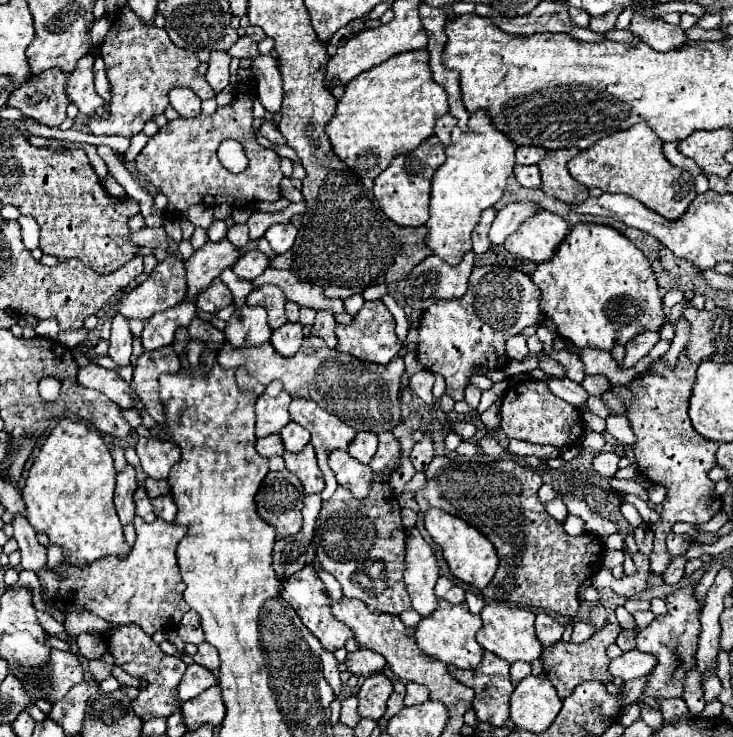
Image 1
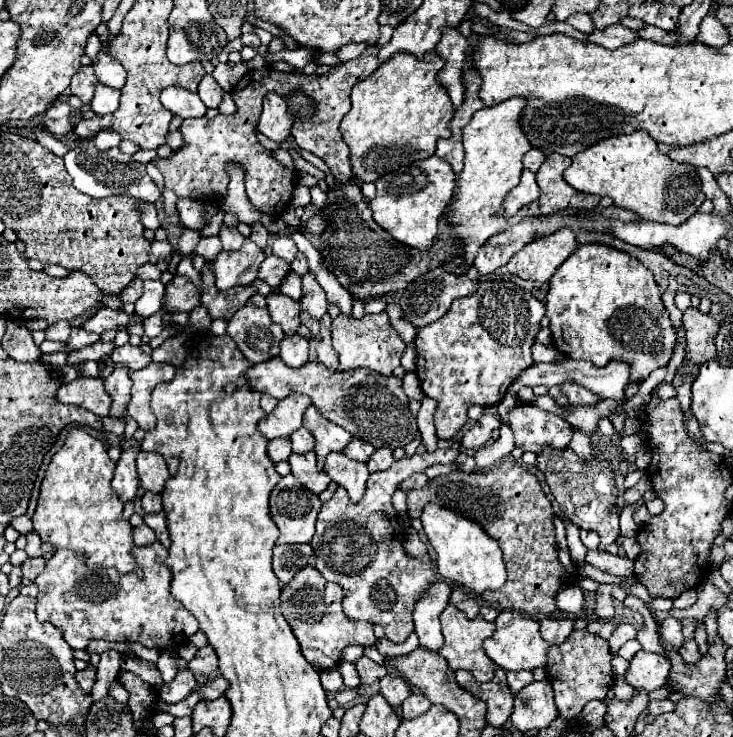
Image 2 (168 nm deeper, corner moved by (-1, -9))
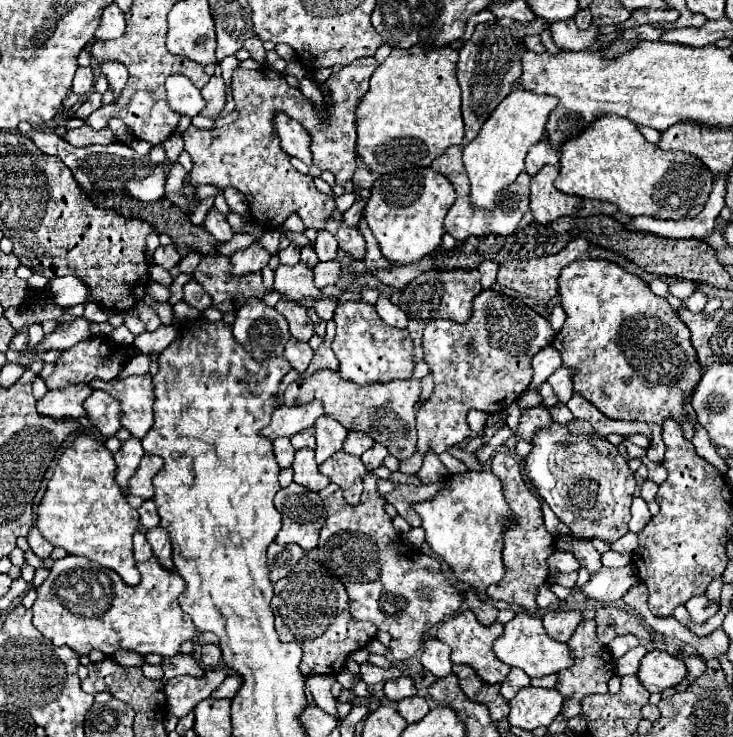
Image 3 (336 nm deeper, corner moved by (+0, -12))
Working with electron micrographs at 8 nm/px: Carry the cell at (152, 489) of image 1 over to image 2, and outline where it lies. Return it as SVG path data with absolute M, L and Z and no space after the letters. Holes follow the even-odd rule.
M156 493L142 495L142 509L144 513L160 513L162 511L162 497Z

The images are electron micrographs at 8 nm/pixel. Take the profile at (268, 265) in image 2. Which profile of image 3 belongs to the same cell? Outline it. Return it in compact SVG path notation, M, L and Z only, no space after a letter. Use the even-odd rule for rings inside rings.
M279 264L275 272L275 282L273 288L283 294L285 300L301 302L303 298L319 298L321 290L311 284L311 268L305 264Z

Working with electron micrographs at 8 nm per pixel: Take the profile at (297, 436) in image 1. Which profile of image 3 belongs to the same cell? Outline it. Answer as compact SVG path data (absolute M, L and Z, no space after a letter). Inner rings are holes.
M307 428L307 430L297 432L297 434L291 438L291 444L293 444L295 450L315 448L315 432L313 432L313 428Z

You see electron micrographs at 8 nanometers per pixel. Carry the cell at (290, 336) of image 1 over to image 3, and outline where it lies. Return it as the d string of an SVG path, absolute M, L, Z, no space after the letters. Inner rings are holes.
M291 338L285 344L285 354L283 356L289 360L289 364L291 364L293 370L297 370L299 374L303 374L307 370L307 366L309 366L311 358L313 358L313 350L309 348L307 342L299 342L299 340Z

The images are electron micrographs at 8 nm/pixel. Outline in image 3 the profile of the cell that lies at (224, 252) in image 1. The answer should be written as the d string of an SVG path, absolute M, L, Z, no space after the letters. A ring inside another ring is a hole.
M251 244L249 248L237 250L231 256L231 274L243 276L243 274L251 274L251 272L261 272L269 264L269 258L271 258L271 254L263 246Z

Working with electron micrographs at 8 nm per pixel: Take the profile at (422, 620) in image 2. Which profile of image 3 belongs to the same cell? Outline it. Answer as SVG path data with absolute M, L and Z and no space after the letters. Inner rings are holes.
M427 638L425 646L423 646L423 654L421 654L421 664L435 676L435 678L443 678L451 672L453 664L449 660L449 648L447 644L443 644L439 638Z

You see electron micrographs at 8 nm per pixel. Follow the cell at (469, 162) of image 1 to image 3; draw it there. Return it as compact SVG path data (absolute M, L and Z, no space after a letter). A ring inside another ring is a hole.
M513 90L487 118L481 126L479 134L463 148L463 164L471 182L471 196L469 204L473 208L495 208L495 198L505 186L511 186L515 178L523 172L525 156L529 146L537 144L543 138L545 120L549 112L557 106L553 96L535 94L527 90Z

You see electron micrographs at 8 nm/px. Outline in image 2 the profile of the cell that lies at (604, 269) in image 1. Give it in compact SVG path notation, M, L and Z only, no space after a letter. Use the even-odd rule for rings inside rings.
M580 245L564 265L550 279L550 291L546 297L546 317L550 319L554 347L568 359L586 359L596 367L604 367L610 361L626 361L630 365L630 383L642 383L654 369L666 367L674 355L676 329L660 297L660 289L634 257L612 249L608 245Z

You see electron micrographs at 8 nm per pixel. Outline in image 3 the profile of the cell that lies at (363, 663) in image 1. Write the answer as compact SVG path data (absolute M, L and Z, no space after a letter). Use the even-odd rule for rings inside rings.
M365 662L365 664L361 664L361 674L359 674L359 676L361 676L361 680L363 680L367 686L373 686L373 684L377 684L377 682L387 682L387 680L399 678L399 676L401 676L401 670L397 670L397 668L387 668L387 670L383 670L383 668L377 668L377 666Z

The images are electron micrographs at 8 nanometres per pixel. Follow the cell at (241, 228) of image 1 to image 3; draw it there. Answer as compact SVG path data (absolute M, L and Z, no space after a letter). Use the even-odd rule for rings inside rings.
M213 208L207 212L207 218L205 218L203 226L213 234L213 238L215 238L217 242L229 242L229 240L233 238L233 230L231 230L227 218L221 216L221 214L219 214L217 210L213 210Z

